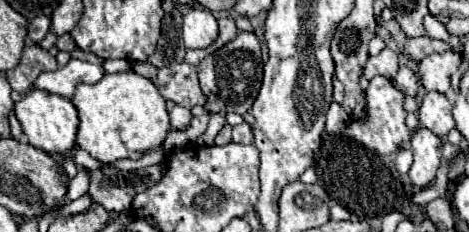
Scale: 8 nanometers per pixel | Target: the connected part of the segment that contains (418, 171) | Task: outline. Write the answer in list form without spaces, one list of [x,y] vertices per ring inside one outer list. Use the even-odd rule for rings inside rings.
[[[419,128],[413,132],[411,150],[413,150],[413,164],[409,170],[409,178],[417,188],[427,188],[437,174],[441,164],[441,148],[443,142],[427,128]]]

